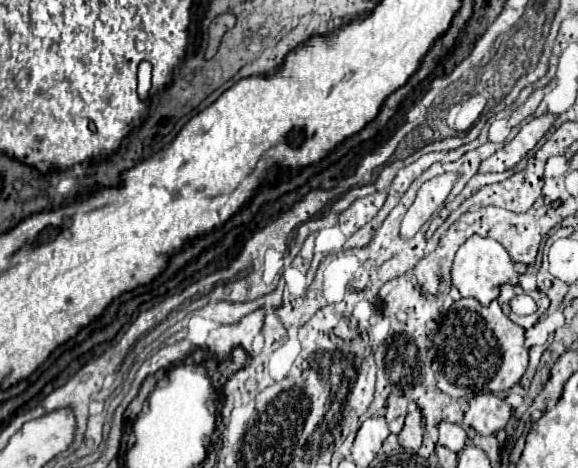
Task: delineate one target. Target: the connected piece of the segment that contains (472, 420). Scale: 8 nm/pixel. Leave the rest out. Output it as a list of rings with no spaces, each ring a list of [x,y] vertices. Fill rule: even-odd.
[[[483,393],[475,395],[469,401],[469,409],[465,411],[463,423],[473,427],[479,435],[493,435],[503,429],[509,419],[511,407],[505,403],[505,399],[493,393]]]

